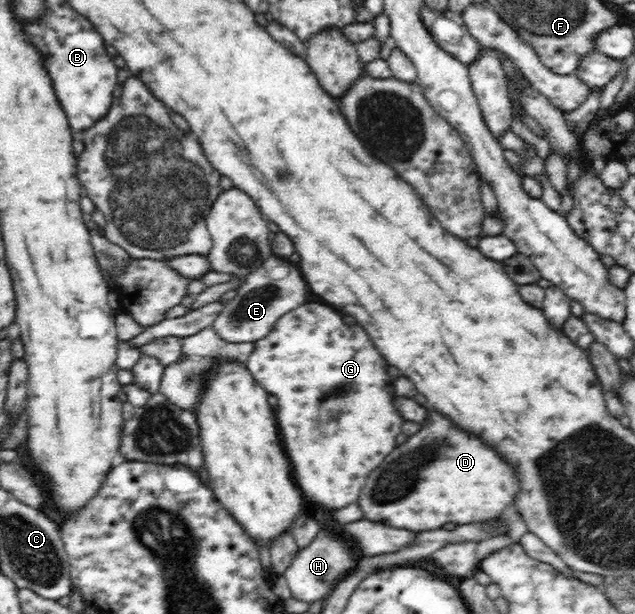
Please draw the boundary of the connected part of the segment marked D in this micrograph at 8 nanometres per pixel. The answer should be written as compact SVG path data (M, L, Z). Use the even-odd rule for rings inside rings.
M429 408L427 411L427 421L423 421L421 429L404 443L396 445L381 466L367 477L357 501L364 519L415 533L441 529L445 523L465 525L493 519L493 515L501 513L509 503L513 503L513 497L519 491L515 471L477 437L455 429L444 414Z

